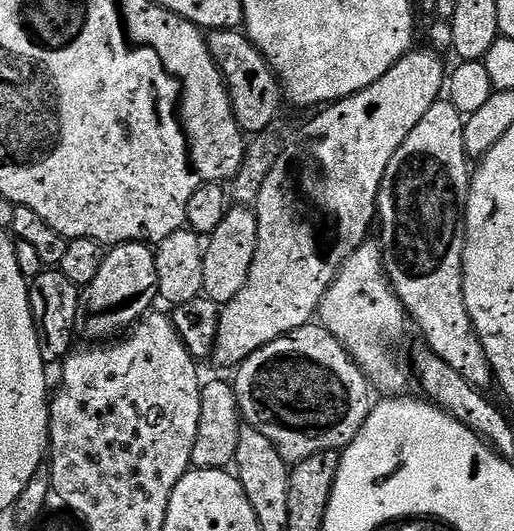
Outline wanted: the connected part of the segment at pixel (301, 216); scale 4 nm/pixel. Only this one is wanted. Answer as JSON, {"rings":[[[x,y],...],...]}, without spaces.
{"rings":[[[433,50],[417,51],[406,52],[395,66],[391,66],[391,70],[387,70],[387,74],[383,74],[383,78],[379,78],[379,82],[359,90],[354,96],[322,107],[316,113],[318,116],[302,132],[300,129],[302,140],[298,139],[292,146],[286,147],[279,162],[271,166],[271,174],[267,174],[255,205],[259,238],[255,258],[251,262],[251,274],[247,274],[243,290],[239,290],[239,294],[221,308],[212,363],[230,369],[240,366],[251,354],[255,354],[255,350],[303,327],[318,315],[321,300],[337,271],[370,235],[369,223],[374,223],[377,214],[377,195],[387,166],[391,158],[395,158],[395,150],[403,146],[407,134],[419,126],[423,114],[431,110],[433,103],[442,99],[447,84],[447,67],[440,60],[442,57]]]}

